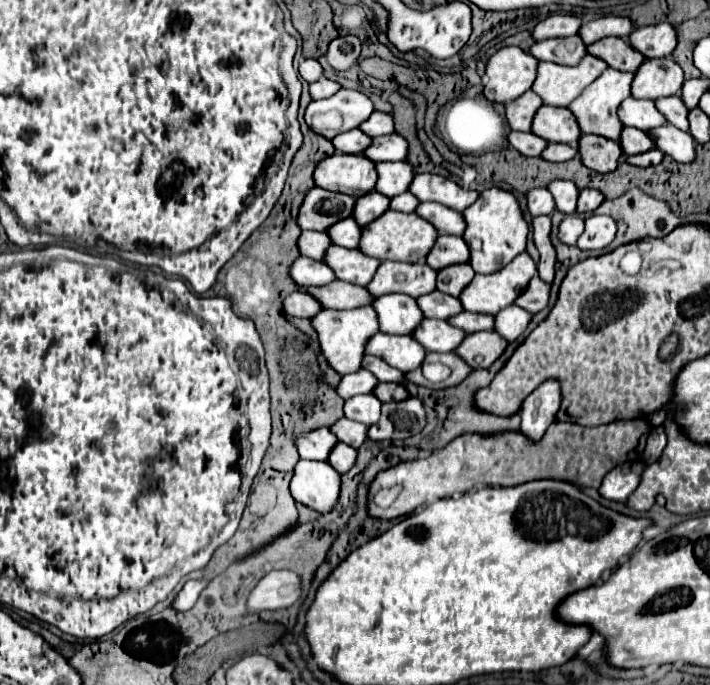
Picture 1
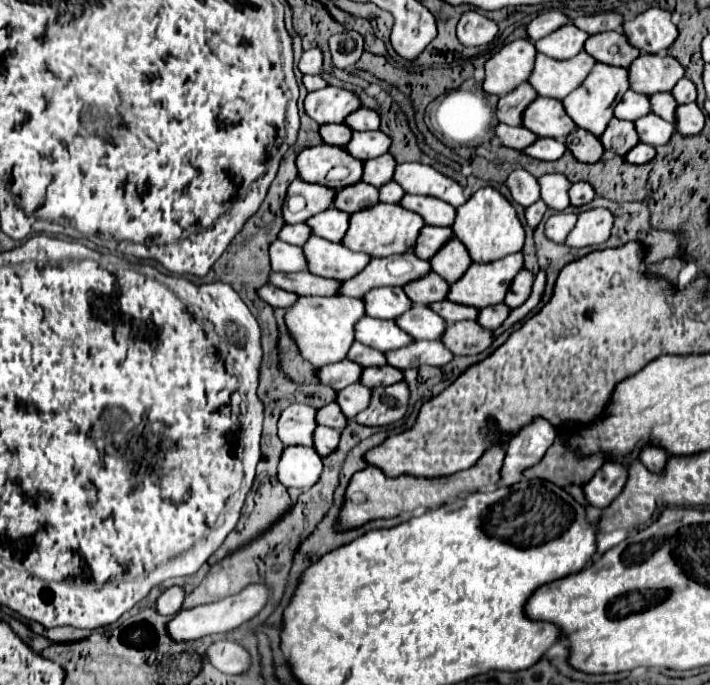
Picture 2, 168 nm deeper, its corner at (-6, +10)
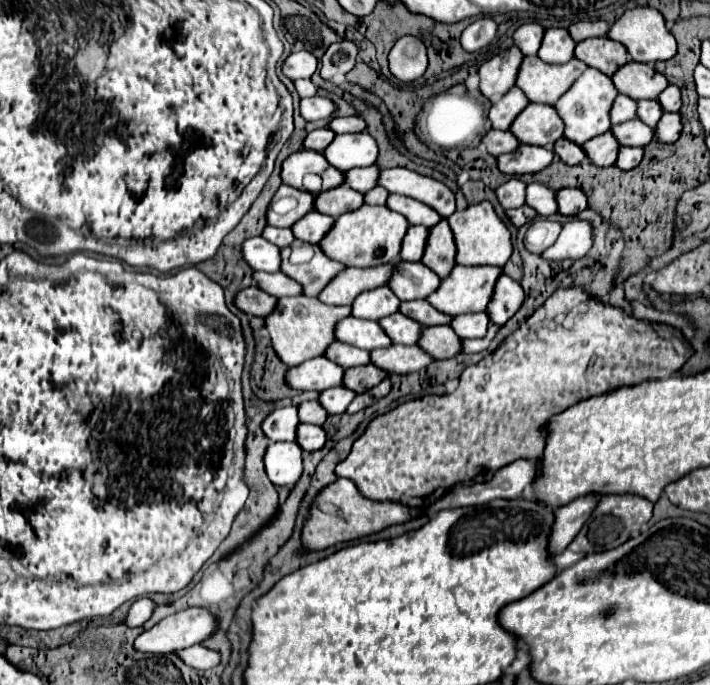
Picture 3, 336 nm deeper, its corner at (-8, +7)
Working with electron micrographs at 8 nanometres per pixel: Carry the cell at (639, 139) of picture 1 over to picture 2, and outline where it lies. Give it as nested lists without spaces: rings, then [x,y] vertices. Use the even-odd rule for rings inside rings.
[[[613,118],[609,122],[609,128],[605,128],[605,132],[599,136],[599,140],[605,150],[613,150],[619,156],[625,156],[639,142],[639,136],[633,128],[633,122]]]

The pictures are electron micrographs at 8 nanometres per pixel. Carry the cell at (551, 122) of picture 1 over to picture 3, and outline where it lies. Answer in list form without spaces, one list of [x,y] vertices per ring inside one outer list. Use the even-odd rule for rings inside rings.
[[[529,103],[511,125],[511,131],[515,131],[521,143],[551,147],[563,137],[563,121],[553,105]]]

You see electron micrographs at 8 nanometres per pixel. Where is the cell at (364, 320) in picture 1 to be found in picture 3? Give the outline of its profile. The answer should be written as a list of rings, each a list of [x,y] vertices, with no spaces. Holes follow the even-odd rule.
[[[305,295],[299,297],[283,297],[279,299],[277,307],[273,309],[271,315],[267,315],[265,325],[271,333],[273,349],[281,357],[281,361],[289,367],[295,367],[307,359],[325,355],[327,347],[335,343],[335,325],[351,315],[351,307],[333,307],[325,305],[319,299],[311,299]]]

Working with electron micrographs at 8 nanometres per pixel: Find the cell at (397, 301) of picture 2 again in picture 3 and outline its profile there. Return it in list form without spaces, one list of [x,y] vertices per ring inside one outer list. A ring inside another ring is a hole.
[[[377,287],[371,291],[361,293],[355,301],[353,301],[353,317],[359,319],[371,319],[371,321],[379,321],[383,319],[383,315],[375,315],[375,313],[397,313],[399,311],[399,297],[387,287]]]

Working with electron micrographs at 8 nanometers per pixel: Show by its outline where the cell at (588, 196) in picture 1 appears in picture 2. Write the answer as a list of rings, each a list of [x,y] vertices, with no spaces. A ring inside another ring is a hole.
[[[575,182],[571,184],[569,188],[569,200],[571,200],[571,206],[583,206],[587,202],[591,202],[595,198],[595,192],[589,184],[585,182]]]

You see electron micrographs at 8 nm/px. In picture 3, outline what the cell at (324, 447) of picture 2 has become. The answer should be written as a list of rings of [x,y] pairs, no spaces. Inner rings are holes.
[[[299,425],[297,427],[297,443],[303,451],[319,451],[327,441],[327,433],[317,425]]]

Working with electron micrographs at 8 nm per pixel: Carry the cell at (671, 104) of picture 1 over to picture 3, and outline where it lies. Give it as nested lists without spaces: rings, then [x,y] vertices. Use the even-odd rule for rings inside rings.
[[[651,99],[651,101],[639,101],[637,103],[637,117],[647,123],[649,127],[657,127],[659,119],[663,117],[663,107],[659,107],[659,101],[657,99]]]

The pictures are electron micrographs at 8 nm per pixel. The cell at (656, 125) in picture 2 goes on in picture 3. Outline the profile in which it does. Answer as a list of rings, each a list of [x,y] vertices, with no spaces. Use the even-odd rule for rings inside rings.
[[[631,119],[631,123],[621,123],[611,127],[613,135],[621,145],[629,147],[645,147],[655,139],[655,129],[647,127],[645,123],[639,123],[639,119]]]

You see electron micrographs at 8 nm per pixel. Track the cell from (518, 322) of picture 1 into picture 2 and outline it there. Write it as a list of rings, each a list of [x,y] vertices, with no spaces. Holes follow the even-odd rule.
[[[495,304],[493,308],[481,308],[477,316],[477,324],[481,324],[481,328],[495,330],[497,326],[503,324],[507,314],[509,314],[509,308],[505,308],[505,304]]]

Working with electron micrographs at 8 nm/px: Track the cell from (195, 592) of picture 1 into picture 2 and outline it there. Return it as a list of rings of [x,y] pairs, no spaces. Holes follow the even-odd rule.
[[[171,586],[171,588],[163,590],[161,596],[155,602],[157,614],[161,614],[161,616],[175,616],[179,612],[179,608],[181,608],[183,598],[185,598],[185,592],[179,586]]]

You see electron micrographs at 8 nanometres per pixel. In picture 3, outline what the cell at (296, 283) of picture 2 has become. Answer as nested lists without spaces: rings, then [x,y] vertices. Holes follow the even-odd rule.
[[[255,271],[253,281],[257,287],[267,291],[269,295],[281,299],[281,297],[291,297],[291,295],[303,295],[303,287],[295,283],[295,279],[287,279],[283,273],[263,273]]]

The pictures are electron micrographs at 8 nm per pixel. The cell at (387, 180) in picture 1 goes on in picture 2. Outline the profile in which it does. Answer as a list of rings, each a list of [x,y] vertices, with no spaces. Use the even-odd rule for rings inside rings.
[[[391,154],[373,158],[373,160],[365,160],[361,182],[367,182],[367,184],[373,184],[375,188],[379,188],[381,184],[387,184],[389,180],[393,180],[393,168],[395,166],[397,166],[397,162]]]

